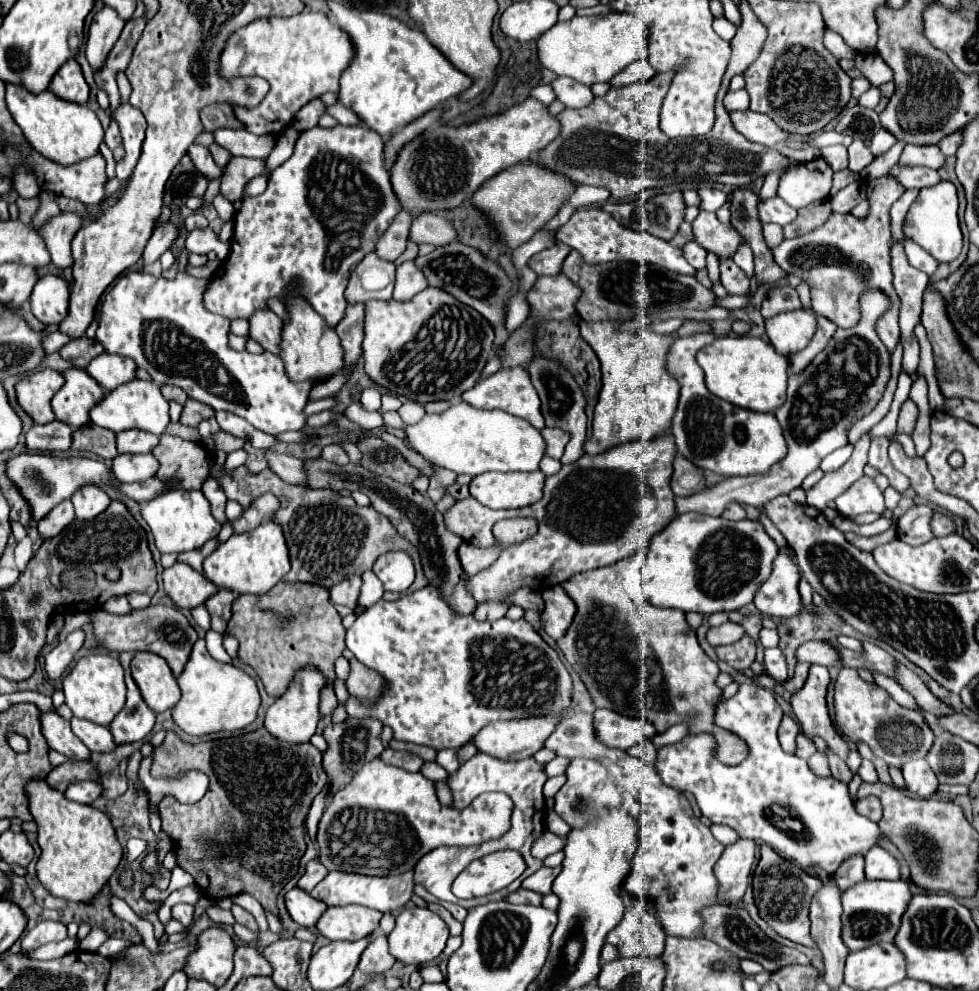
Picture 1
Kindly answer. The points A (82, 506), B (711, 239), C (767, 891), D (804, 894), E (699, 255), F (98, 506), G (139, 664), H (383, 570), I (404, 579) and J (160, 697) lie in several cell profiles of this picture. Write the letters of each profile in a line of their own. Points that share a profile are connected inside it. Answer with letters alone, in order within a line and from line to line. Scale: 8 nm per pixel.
A F
B
C D
E
G J
H I

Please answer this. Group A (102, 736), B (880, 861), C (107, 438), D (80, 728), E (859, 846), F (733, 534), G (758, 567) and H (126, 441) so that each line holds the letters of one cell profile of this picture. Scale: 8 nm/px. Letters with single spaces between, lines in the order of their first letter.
A D
B
C
E
F G
H

